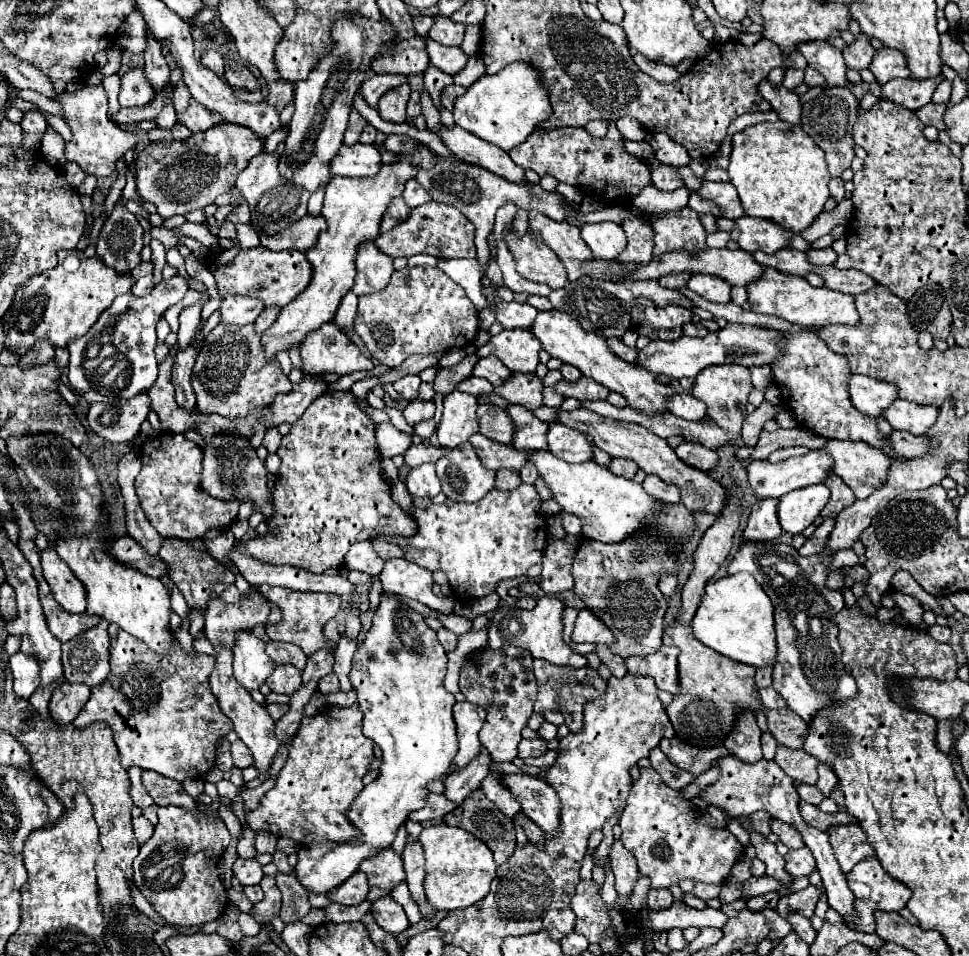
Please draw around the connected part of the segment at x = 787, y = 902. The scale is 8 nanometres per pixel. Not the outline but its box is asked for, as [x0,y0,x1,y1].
[777,885,823,917]

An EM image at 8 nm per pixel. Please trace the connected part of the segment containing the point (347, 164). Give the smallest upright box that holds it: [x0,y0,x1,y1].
[331,143,381,177]

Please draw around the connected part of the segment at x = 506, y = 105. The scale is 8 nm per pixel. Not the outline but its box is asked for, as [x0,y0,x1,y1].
[453,63,553,151]

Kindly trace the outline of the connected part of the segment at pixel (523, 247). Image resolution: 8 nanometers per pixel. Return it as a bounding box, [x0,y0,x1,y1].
[505,227,567,289]

